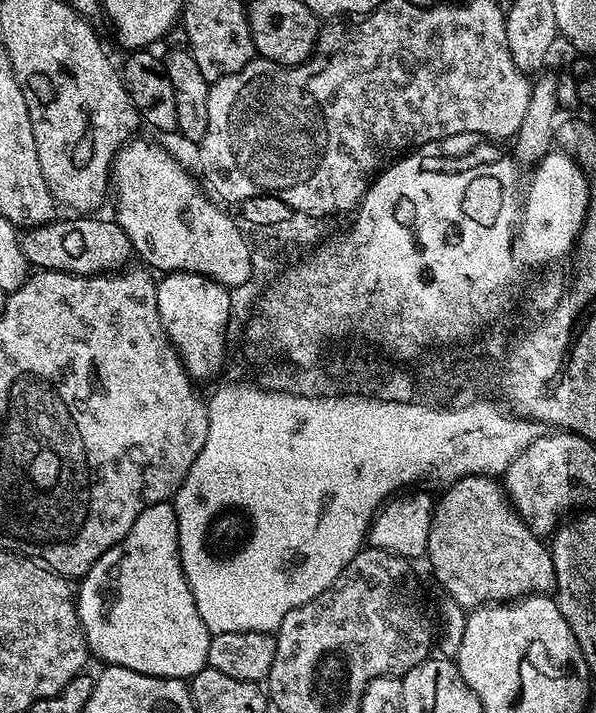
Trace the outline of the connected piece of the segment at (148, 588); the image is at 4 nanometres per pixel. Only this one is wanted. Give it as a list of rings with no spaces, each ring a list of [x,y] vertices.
[[[171,503],[155,504],[142,510],[142,514],[138,514],[138,522],[130,526],[130,534],[94,562],[92,569],[79,581],[76,609],[89,653],[95,659],[97,656],[104,660],[100,662],[105,665],[113,664],[142,674],[187,681],[198,675],[208,663],[213,633],[208,631],[202,614],[198,614],[194,594],[182,570],[178,518]]]

